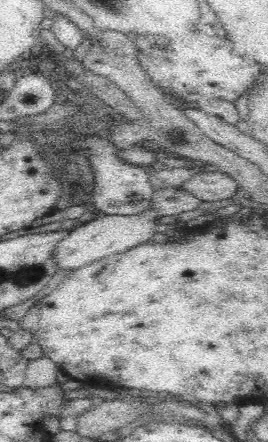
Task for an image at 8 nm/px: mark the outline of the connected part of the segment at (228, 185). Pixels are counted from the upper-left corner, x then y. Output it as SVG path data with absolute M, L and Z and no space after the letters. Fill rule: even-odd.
M218 170L217 172L204 171L194 174L190 179L184 181L181 188L201 199L202 202L214 202L233 197L240 187L235 179Z

